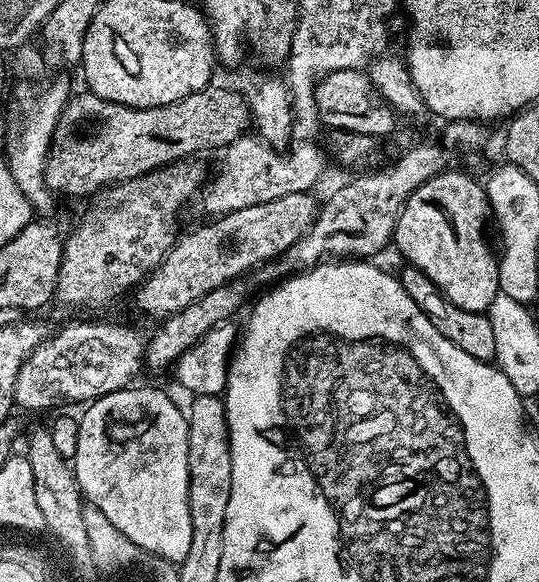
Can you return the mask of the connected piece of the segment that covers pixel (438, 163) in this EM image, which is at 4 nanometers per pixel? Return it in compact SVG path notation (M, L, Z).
M451 120L446 127L444 145L420 143L404 152L397 163L338 188L321 204L310 231L283 255L257 268L253 272L255 281L274 285L295 273L310 271L327 259L368 259L388 247L408 197L425 181L442 174L453 164L454 149L476 149L484 139L483 126L477 120Z

